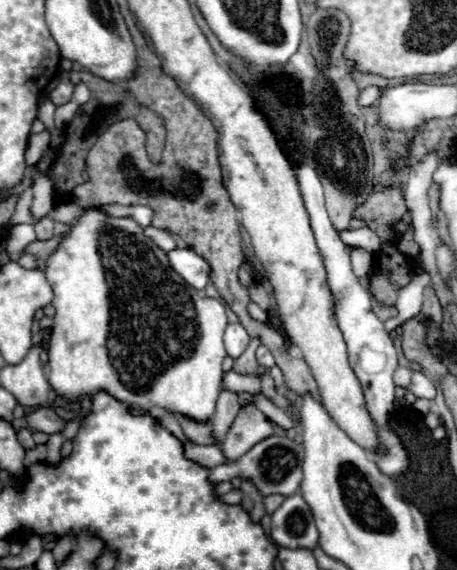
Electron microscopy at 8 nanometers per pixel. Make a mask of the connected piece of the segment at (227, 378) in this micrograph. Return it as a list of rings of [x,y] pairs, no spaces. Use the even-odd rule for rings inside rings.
[[[234,371],[224,373],[222,383],[224,383],[226,389],[230,389],[234,393],[258,395],[258,389],[260,389],[260,377],[258,375],[240,375],[240,373],[234,373]]]

